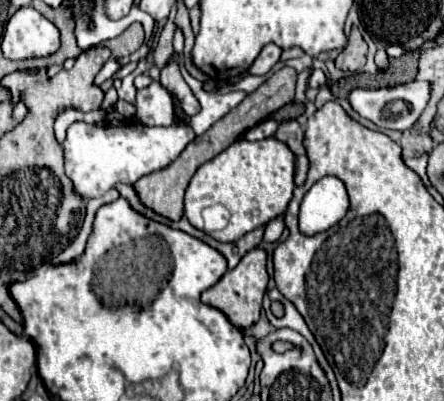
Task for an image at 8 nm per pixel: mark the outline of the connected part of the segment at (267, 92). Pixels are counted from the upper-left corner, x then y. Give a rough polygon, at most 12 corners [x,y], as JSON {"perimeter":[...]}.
{"perimeter":[[275,71],[171,165],[133,185],[179,221],[193,173],[295,97],[297,71]]}

